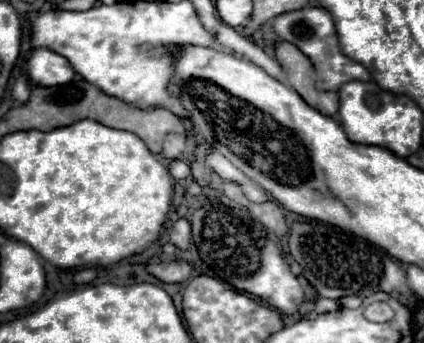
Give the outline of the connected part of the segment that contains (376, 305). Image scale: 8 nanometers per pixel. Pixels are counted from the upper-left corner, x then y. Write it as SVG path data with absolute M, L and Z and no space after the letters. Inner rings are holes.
M372 302L370 306L364 308L364 316L374 322L386 322L394 316L394 312L386 302Z

